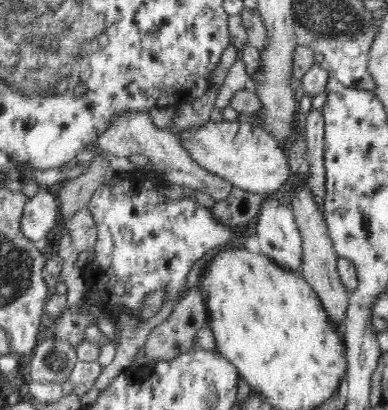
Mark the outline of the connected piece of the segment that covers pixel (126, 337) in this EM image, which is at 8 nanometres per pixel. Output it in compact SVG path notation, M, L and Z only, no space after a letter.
M173 298L171 302L165 300L159 312L146 324L141 326L131 325L131 322L123 328L119 328L118 334L120 338L120 346L117 348L117 353L112 363L103 369L102 374L97 378L95 386L99 392L105 390L113 380L121 373L129 370L132 362L146 342L153 328L159 326L167 320L169 315L175 310L175 306L182 298Z

